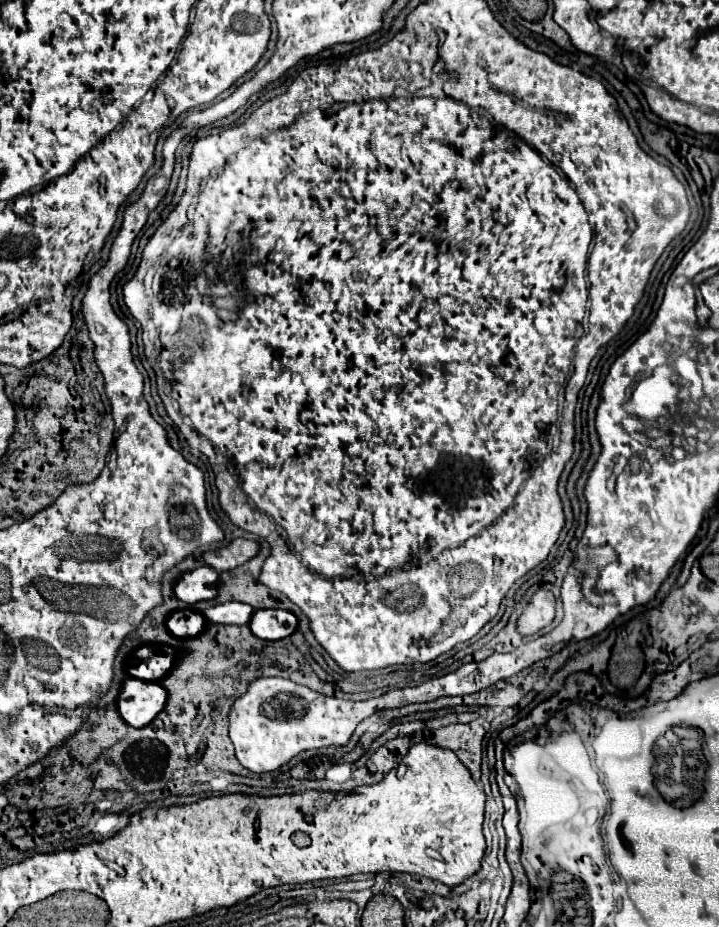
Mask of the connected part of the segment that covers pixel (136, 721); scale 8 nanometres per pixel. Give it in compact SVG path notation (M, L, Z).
M126 680L118 698L118 710L126 724L134 728L148 726L166 706L168 692L160 682Z

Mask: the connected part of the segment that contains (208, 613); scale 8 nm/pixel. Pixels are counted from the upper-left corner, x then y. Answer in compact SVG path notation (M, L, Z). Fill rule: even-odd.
M226 602L204 610L204 616L208 618L208 622L214 622L214 624L248 624L252 614L254 614L254 608L244 602Z

